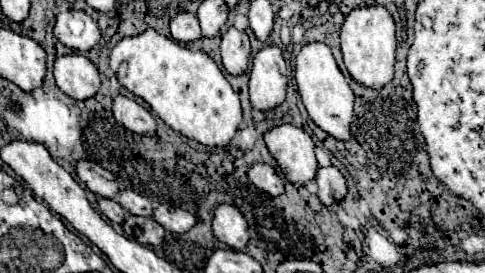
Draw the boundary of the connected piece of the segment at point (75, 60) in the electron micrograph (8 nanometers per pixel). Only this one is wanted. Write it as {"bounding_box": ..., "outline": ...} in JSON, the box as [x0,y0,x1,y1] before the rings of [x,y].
{"bounding_box":[54,54,100,100],"outline":[[[78,54],[58,56],[54,64],[54,78],[58,88],[74,100],[88,100],[100,88],[96,66]]]}

